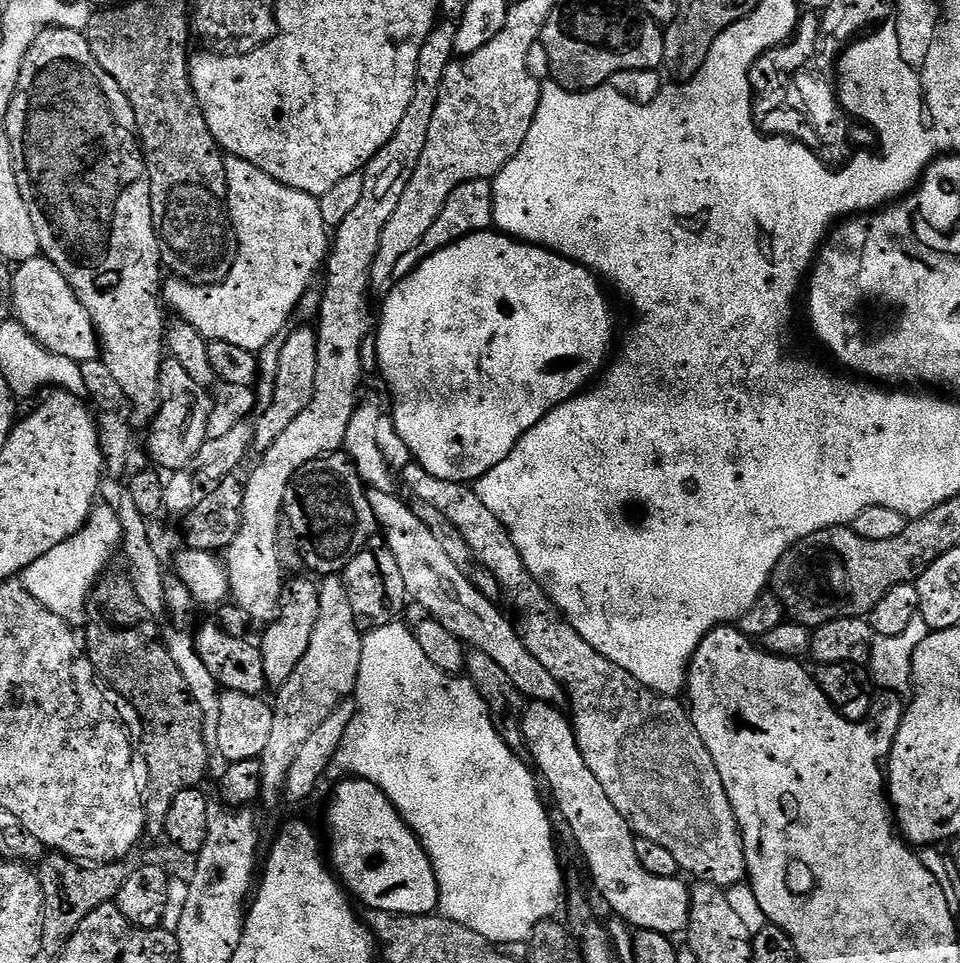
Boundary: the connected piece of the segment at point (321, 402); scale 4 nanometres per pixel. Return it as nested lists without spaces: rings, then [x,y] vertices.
[[[444,18],[437,23],[433,28],[431,34],[426,38],[426,42],[422,46],[422,54],[418,54],[418,70],[416,71],[416,89],[414,90],[414,98],[410,102],[410,110],[406,110],[405,116],[402,118],[401,124],[398,126],[398,130],[394,134],[394,138],[390,138],[390,142],[386,142],[386,146],[382,146],[382,150],[378,150],[378,154],[374,154],[374,158],[369,162],[368,167],[363,169],[363,175],[365,180],[365,186],[362,193],[362,198],[359,199],[358,206],[355,206],[354,210],[347,215],[346,220],[334,228],[334,239],[330,244],[330,251],[326,261],[326,271],[324,276],[324,288],[322,287],[322,295],[320,298],[320,311],[318,313],[318,331],[316,333],[316,349],[318,350],[318,374],[314,377],[314,398],[310,398],[310,406],[306,406],[306,410],[302,410],[302,414],[298,414],[298,418],[294,418],[294,422],[290,422],[290,427],[276,439],[274,446],[270,446],[259,457],[260,461],[256,464],[256,469],[249,474],[243,481],[244,497],[242,498],[242,518],[241,525],[238,528],[237,537],[230,542],[226,549],[226,563],[228,566],[228,581],[232,587],[230,596],[235,605],[241,607],[246,611],[252,621],[257,625],[267,626],[277,619],[280,610],[280,592],[284,588],[285,581],[280,580],[280,552],[276,547],[280,544],[280,524],[282,528],[282,513],[284,510],[284,499],[286,498],[286,490],[290,486],[290,482],[294,478],[294,474],[298,474],[298,470],[302,470],[302,466],[306,466],[310,462],[314,462],[318,458],[323,456],[329,456],[331,452],[341,451],[344,447],[344,439],[346,438],[346,430],[350,427],[350,418],[354,418],[354,410],[358,403],[358,395],[356,391],[360,388],[360,371],[365,371],[366,366],[362,362],[362,342],[366,339],[374,328],[374,308],[368,305],[368,292],[372,288],[372,267],[374,266],[374,258],[378,254],[378,242],[382,238],[382,230],[386,226],[386,222],[390,222],[390,214],[394,214],[394,210],[398,207],[398,201],[402,198],[403,192],[406,190],[406,186],[410,182],[410,178],[414,174],[414,170],[418,166],[418,158],[422,158],[422,149],[426,147],[426,134],[430,134],[430,121],[434,118],[434,106],[438,106],[438,94],[440,93],[440,87],[442,86],[442,74],[446,74],[446,66],[451,64],[454,57],[457,55],[456,51],[456,24],[453,21]]]

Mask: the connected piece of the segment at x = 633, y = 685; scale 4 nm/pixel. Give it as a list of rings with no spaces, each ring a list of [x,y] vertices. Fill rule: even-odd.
[[[412,462],[402,472],[402,480],[408,483],[408,492],[413,496],[428,499],[438,510],[446,514],[450,522],[461,531],[470,546],[477,563],[500,583],[501,593],[516,607],[520,615],[518,631],[524,645],[554,678],[572,699],[570,711],[572,727],[576,729],[578,750],[582,750],[582,758],[586,758],[586,766],[590,766],[590,774],[598,778],[602,790],[606,790],[606,798],[614,802],[614,810],[626,818],[637,837],[658,842],[658,846],[666,846],[670,854],[678,862],[681,873],[696,876],[697,881],[705,880],[722,889],[729,889],[736,884],[745,883],[748,867],[744,857],[744,840],[740,836],[740,823],[736,821],[734,810],[730,806],[730,798],[726,794],[726,786],[722,786],[722,774],[718,774],[718,766],[714,766],[714,758],[710,750],[706,750],[706,742],[698,734],[689,709],[679,699],[671,696],[660,696],[654,690],[642,686],[638,678],[626,674],[622,666],[614,666],[610,658],[602,658],[574,626],[564,619],[559,608],[544,593],[544,588],[526,570],[526,562],[522,562],[522,554],[518,554],[518,546],[510,538],[504,524],[486,510],[482,498],[478,498],[475,487],[458,482],[446,482],[442,478],[434,478],[420,464]]]

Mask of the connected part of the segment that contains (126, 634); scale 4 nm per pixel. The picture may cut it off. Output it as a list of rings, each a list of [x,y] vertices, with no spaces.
[[[109,571],[104,574],[97,581],[94,589],[89,594],[87,603],[87,624],[86,631],[88,630],[88,640],[86,636],[86,651],[90,662],[96,668],[96,675],[104,681],[108,687],[121,696],[125,702],[130,706],[134,706],[134,710],[140,715],[140,727],[142,729],[142,755],[144,764],[148,768],[148,782],[146,785],[146,795],[144,798],[144,814],[146,817],[146,832],[149,837],[164,836],[164,827],[166,826],[166,814],[170,814],[170,802],[174,802],[174,798],[178,798],[178,794],[182,794],[182,790],[190,790],[191,788],[200,788],[203,785],[204,775],[208,772],[208,748],[210,752],[210,744],[204,741],[204,727],[206,721],[200,711],[200,704],[194,702],[194,698],[190,694],[190,690],[186,686],[186,678],[182,678],[182,674],[178,671],[178,666],[174,666],[174,658],[170,658],[168,647],[165,646],[162,639],[162,628],[159,628],[157,621],[149,616],[144,611],[142,602],[138,602],[138,594],[134,594],[134,586],[128,581],[127,575],[123,571],[113,572]]]

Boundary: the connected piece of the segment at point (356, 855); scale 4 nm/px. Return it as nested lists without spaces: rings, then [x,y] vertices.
[[[344,778],[337,784],[340,785],[337,786],[336,793],[332,796],[332,805],[328,808],[328,824],[332,827],[332,856],[330,852],[330,864],[340,883],[344,885],[345,889],[357,901],[360,899],[365,904],[365,909],[374,912],[393,912],[394,914],[402,914],[403,916],[426,916],[435,913],[440,903],[440,891],[438,890],[438,882],[434,874],[434,866],[430,862],[426,850],[420,845],[420,840],[413,834],[412,827],[401,818],[398,810],[390,802],[390,798],[386,798],[386,794],[382,794],[382,790],[378,790],[378,786],[374,786],[365,780]]]

